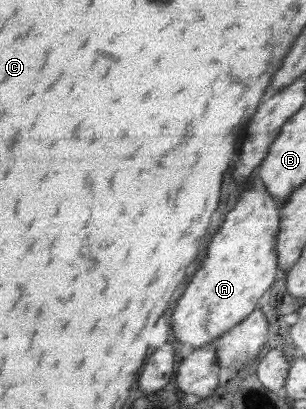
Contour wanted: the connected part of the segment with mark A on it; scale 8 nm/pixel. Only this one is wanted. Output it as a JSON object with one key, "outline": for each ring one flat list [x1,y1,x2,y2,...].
{"outline":[[250,188,240,194,234,208,226,213,226,218,212,236,212,242,208,244,208,252,206,252,206,258,202,260,202,266,194,272,190,284,187,284,173,308,174,312,170,314,170,330,176,342,188,344,192,350,196,350,238,325,238,322,241,322,258,306,256,300,269,290,276,274,275,238,280,219,278,212,279,205,266,193,266,188,261,190]]}

